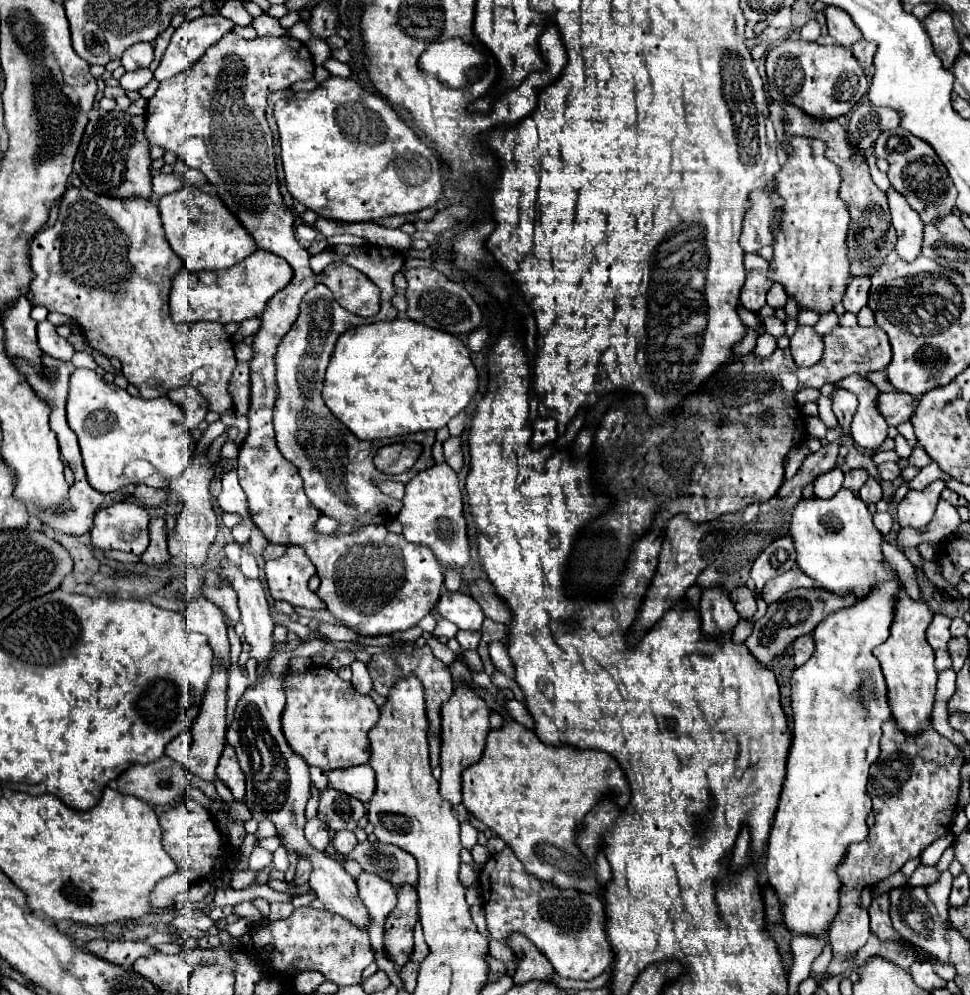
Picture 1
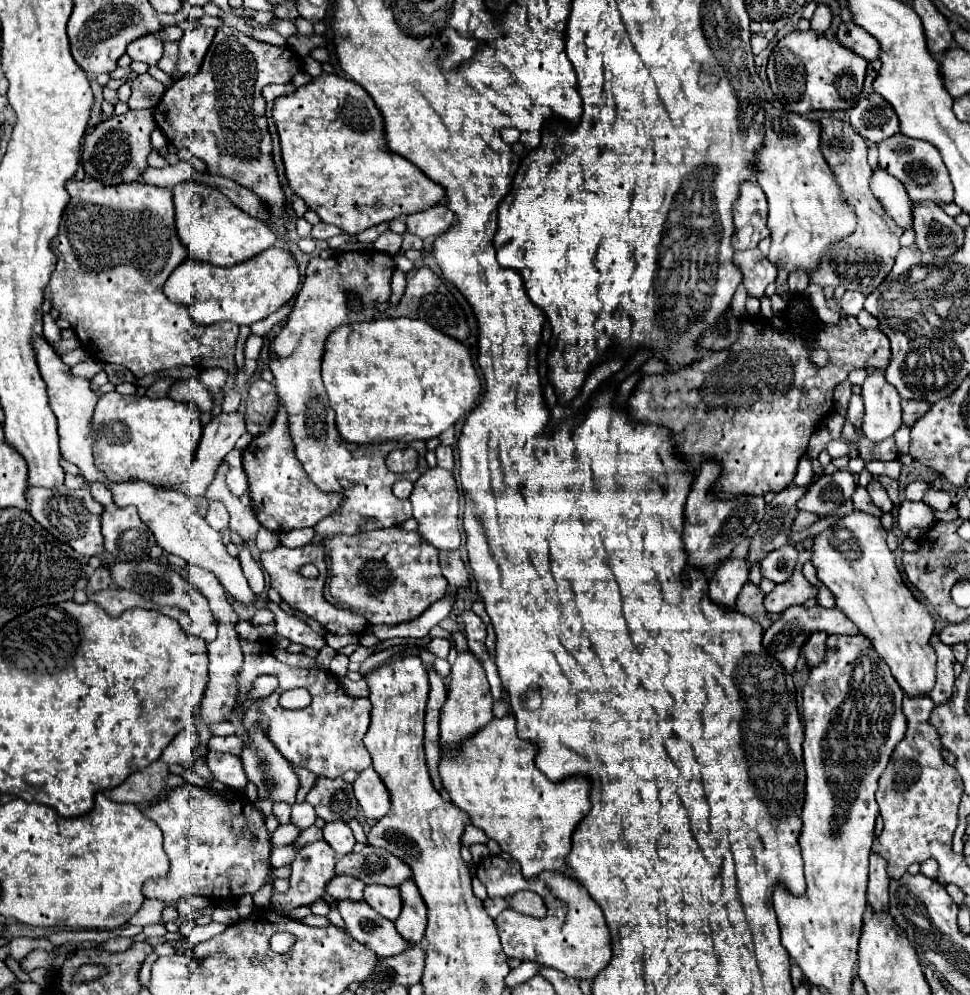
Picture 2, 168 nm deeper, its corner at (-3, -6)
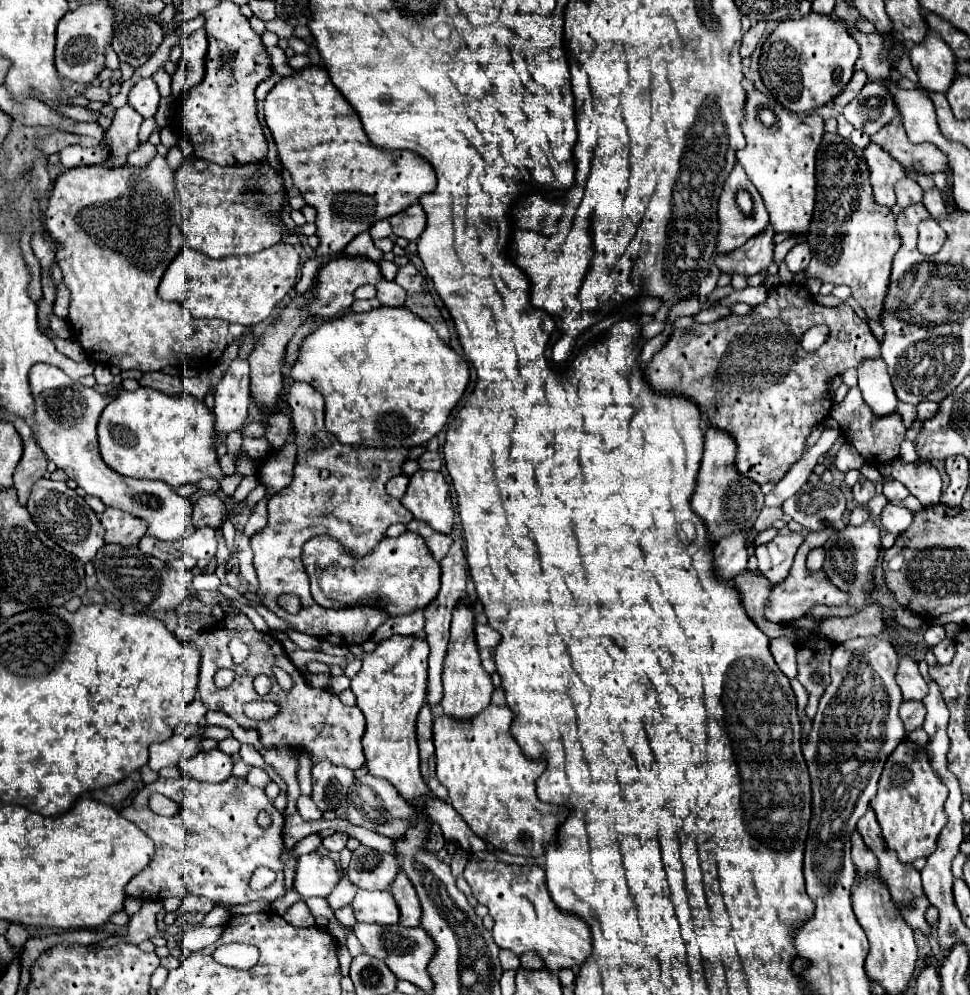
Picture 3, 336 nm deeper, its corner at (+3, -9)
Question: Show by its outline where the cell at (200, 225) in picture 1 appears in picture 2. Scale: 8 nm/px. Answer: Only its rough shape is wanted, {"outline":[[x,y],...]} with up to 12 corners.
{"outline":[[173,188],[189,252],[233,266],[277,242],[217,188]]}

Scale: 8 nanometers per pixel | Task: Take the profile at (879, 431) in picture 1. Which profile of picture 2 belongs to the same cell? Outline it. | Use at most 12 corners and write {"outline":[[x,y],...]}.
{"outline":[[873,370],[863,382],[863,434],[881,442],[901,426],[895,386]]}

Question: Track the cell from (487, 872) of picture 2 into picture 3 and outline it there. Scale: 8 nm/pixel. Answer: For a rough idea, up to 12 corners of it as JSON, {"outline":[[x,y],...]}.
{"outline":[[471,855],[465,879],[495,921],[493,939],[545,969],[579,969],[591,931],[533,897],[539,865]]}

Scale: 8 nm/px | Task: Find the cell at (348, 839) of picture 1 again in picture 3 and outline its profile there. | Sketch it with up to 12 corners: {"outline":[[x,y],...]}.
{"outline":[[333,833],[323,839],[327,851],[343,851],[347,845],[345,833]]}

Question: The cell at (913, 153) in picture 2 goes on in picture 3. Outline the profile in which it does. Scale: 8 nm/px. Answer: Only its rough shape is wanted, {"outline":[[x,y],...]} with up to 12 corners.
{"outline":[[899,117],[871,141],[905,171],[927,177],[947,171],[933,143],[907,141]]}

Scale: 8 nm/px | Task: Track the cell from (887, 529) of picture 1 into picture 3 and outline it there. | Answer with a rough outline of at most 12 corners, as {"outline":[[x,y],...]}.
{"outline":[[875,495],[867,503],[871,517],[879,519],[887,501],[885,495]]}

